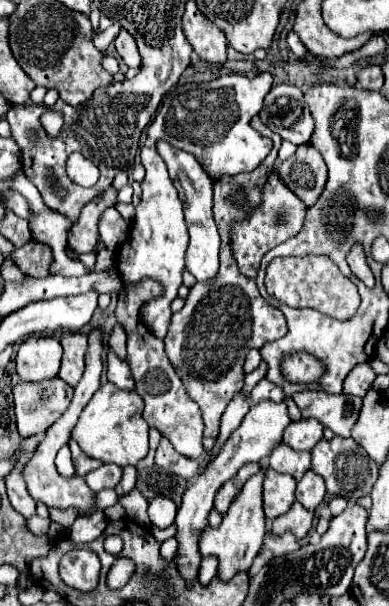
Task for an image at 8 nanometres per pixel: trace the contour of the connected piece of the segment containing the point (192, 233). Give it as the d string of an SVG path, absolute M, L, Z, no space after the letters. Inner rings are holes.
M159 141L157 147L159 155L163 157L163 161L167 163L169 175L179 191L179 199L183 203L183 211L187 229L189 229L189 247L185 251L185 263L187 269L195 275L197 281L205 281L217 275L219 271L219 233L217 233L217 225L213 219L213 181L207 175L207 171L203 169L203 165L197 161L195 155L189 155L187 151L181 151L165 141Z

